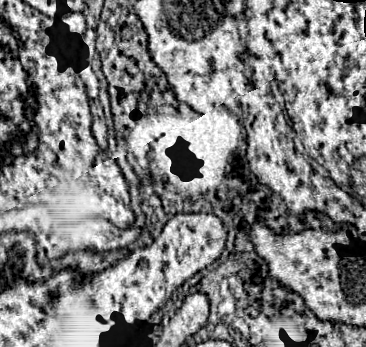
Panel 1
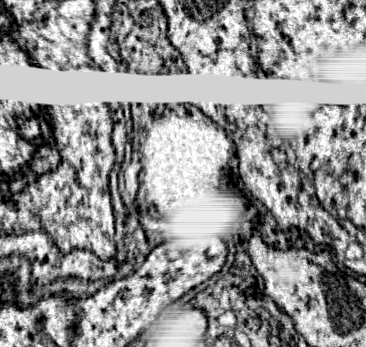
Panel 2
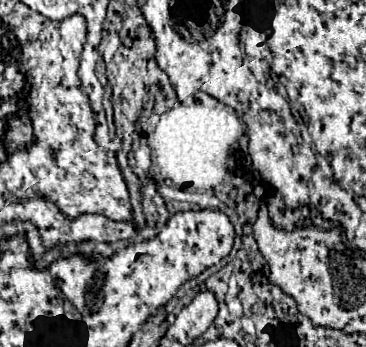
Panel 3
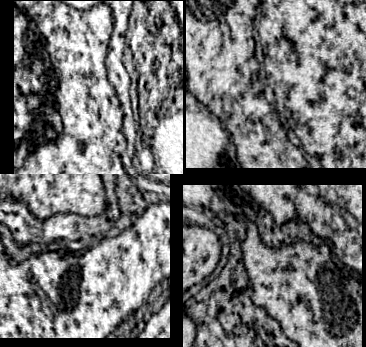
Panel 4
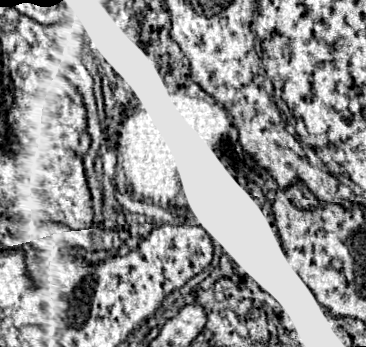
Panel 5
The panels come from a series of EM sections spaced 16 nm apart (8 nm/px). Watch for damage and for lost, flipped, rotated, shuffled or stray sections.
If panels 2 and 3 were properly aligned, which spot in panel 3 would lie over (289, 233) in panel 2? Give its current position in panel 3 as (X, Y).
(298, 213)

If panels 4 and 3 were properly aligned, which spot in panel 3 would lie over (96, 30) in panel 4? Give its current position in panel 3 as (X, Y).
(69, 40)

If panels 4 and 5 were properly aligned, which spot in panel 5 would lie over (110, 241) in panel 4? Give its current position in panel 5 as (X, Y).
(121, 260)

